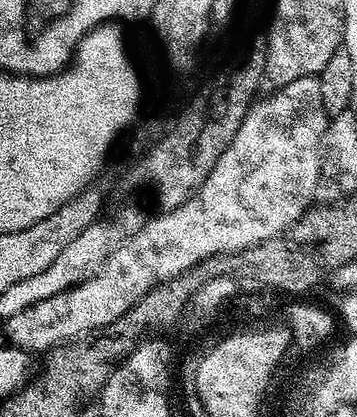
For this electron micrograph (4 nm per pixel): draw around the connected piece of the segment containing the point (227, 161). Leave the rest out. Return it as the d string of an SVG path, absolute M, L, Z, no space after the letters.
M313 76L284 82L277 94L253 102L252 109L238 128L238 136L234 136L226 152L222 152L200 191L186 200L186 204L157 213L157 218L149 217L145 221L144 227L136 234L136 242L116 258L116 270L108 270L108 274L116 274L116 278L124 274L124 282L132 282L132 286L124 286L124 290L128 290L124 298L116 294L116 306L124 306L128 298L138 301L136 294L142 297L140 290L144 290L144 286L156 288L182 272L195 271L202 260L215 259L217 254L234 254L260 242L279 238L303 216L304 209L316 198L320 152L324 148L324 133L330 121L329 115L324 115L324 90L320 81L319 77Z

